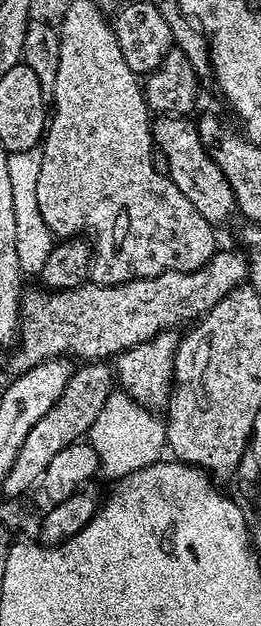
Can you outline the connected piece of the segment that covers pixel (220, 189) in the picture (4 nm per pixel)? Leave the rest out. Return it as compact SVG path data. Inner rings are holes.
M161 116L153 122L153 141L156 149L168 162L165 171L172 183L183 192L204 219L212 226L227 221L237 212L237 201L227 178L203 148L196 123L185 116Z

